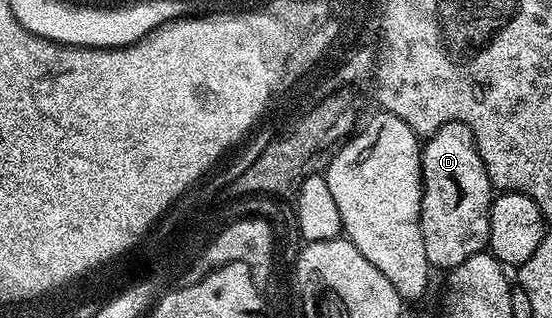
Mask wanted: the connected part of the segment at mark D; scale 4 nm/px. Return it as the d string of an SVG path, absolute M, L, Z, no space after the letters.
M449 122L426 137L421 159L423 197L419 221L421 238L425 238L425 258L432 269L450 270L489 245L489 214L493 199L491 179L485 170L485 162L481 162L469 126L461 122Z

